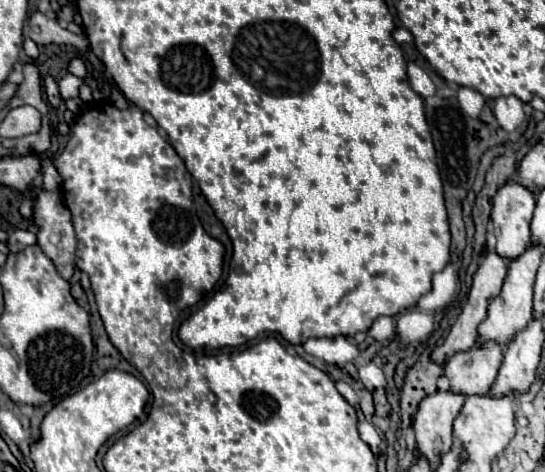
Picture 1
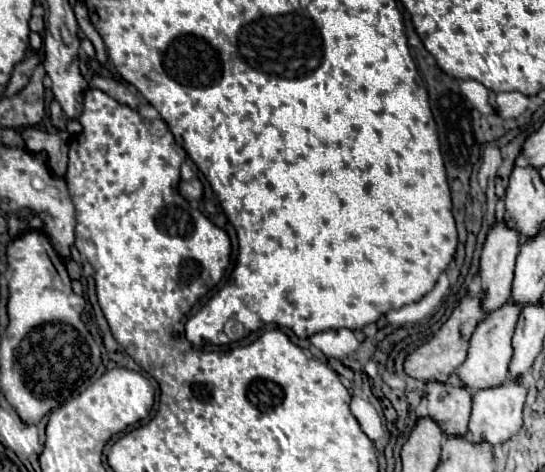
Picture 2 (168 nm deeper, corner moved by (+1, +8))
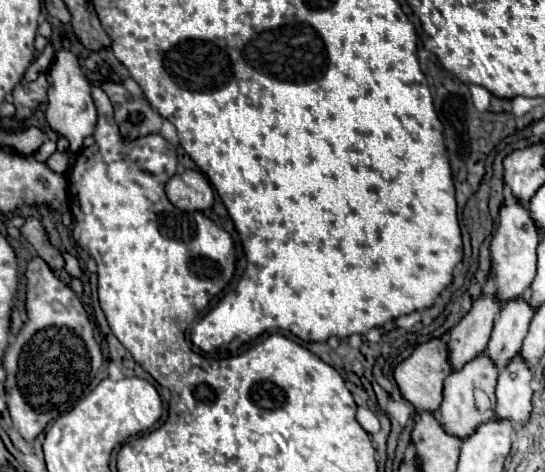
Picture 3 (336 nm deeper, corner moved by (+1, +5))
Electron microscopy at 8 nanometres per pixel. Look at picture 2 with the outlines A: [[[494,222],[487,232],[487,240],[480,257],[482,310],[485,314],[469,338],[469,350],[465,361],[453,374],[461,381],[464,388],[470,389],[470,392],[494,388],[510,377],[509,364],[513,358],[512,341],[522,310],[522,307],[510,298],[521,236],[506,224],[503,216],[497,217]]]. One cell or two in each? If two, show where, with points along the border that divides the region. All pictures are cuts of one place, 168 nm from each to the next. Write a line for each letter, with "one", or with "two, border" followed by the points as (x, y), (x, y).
A: two, border (509, 297), (499, 307), (485, 314)

